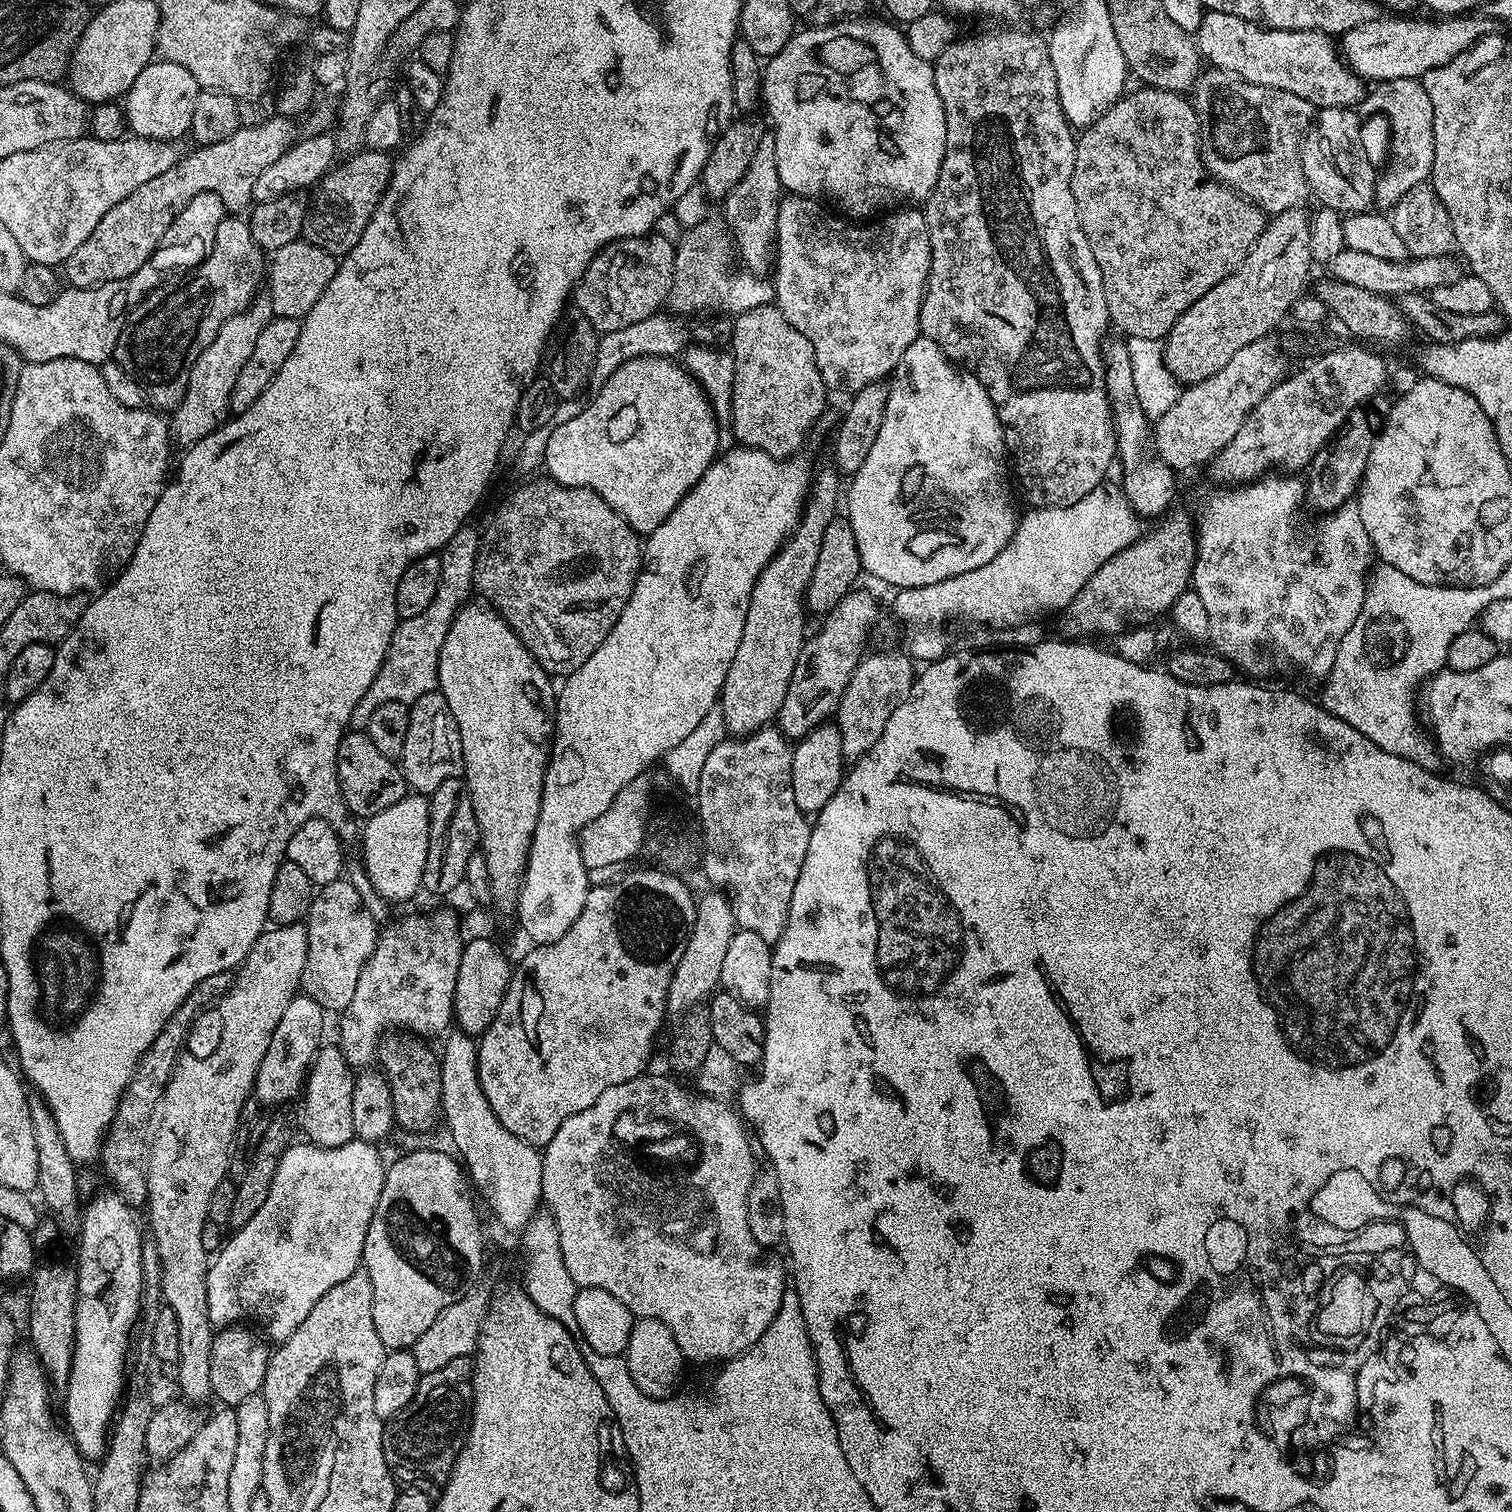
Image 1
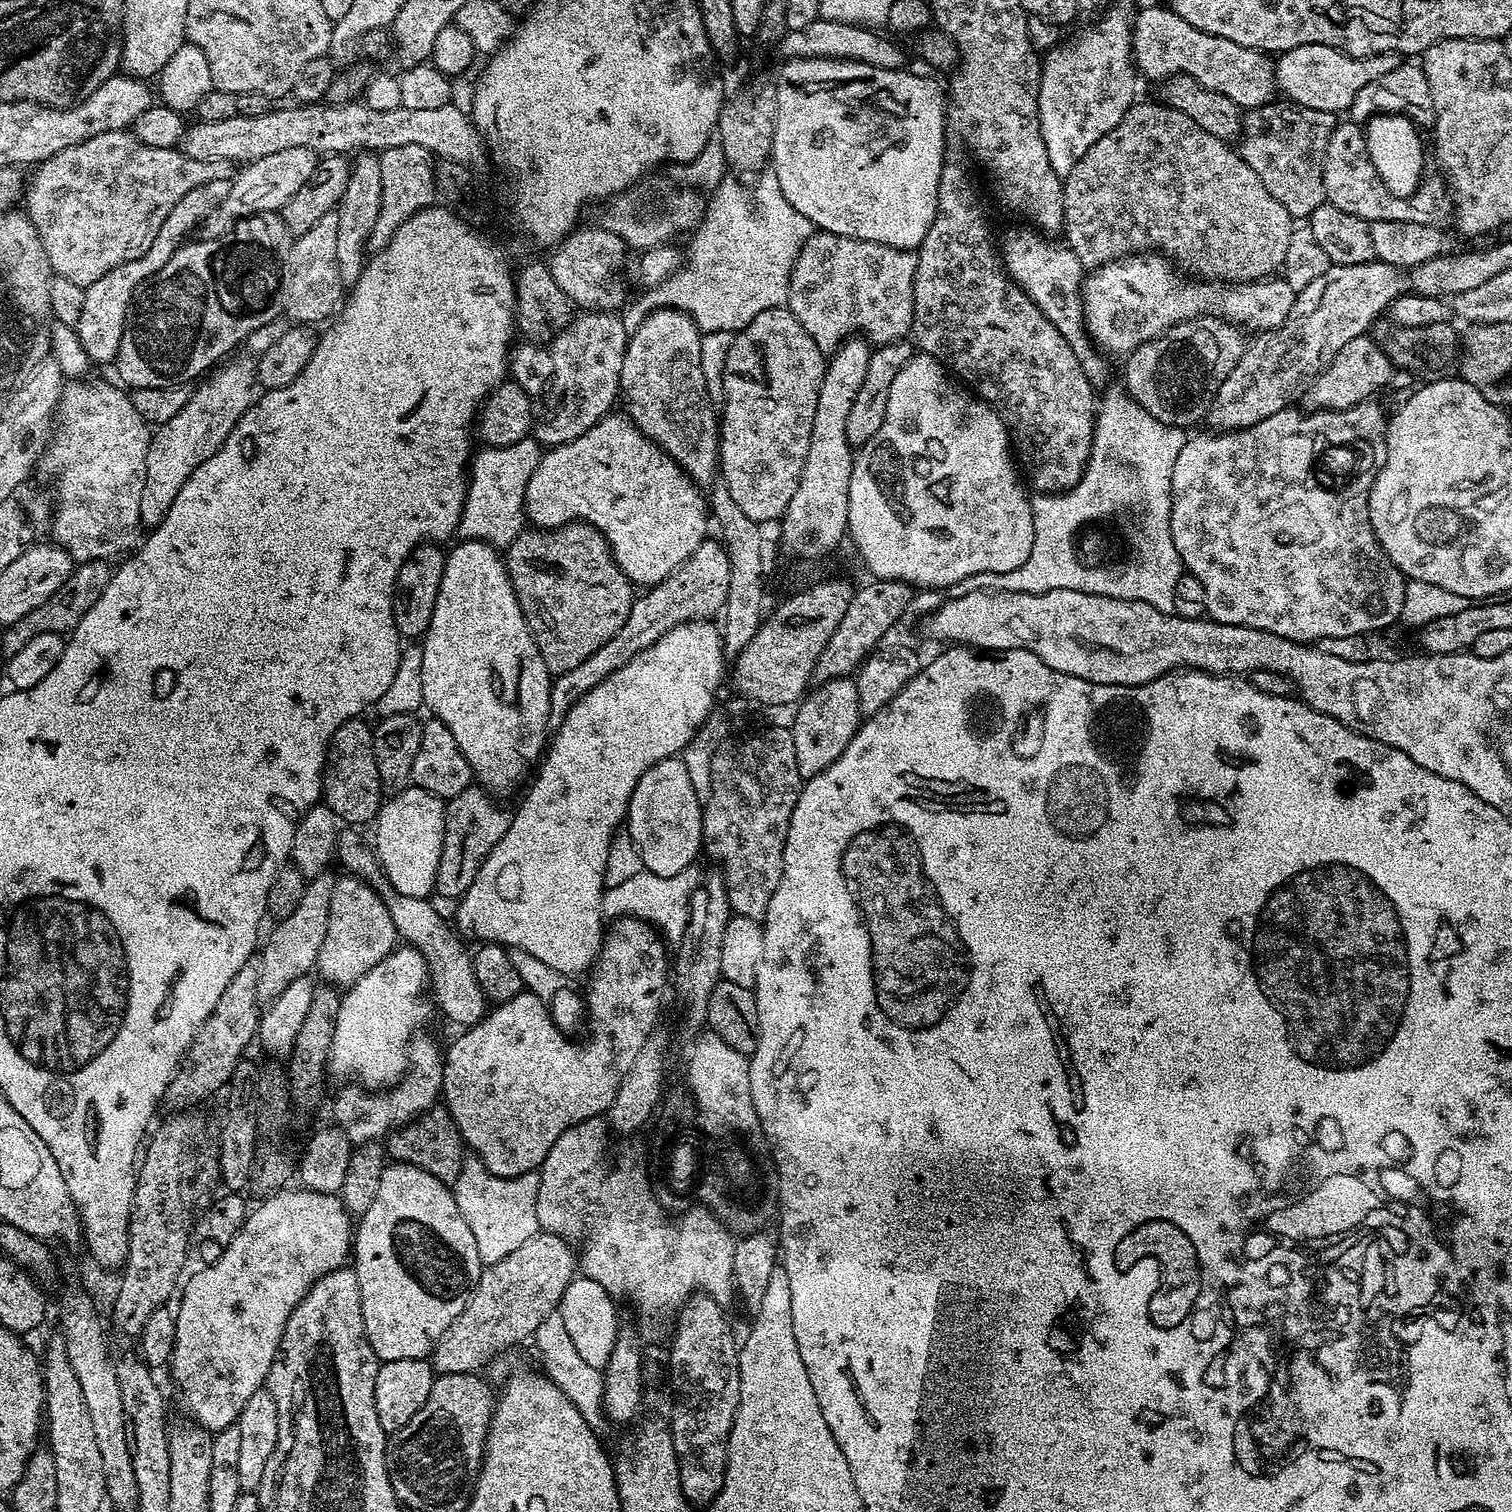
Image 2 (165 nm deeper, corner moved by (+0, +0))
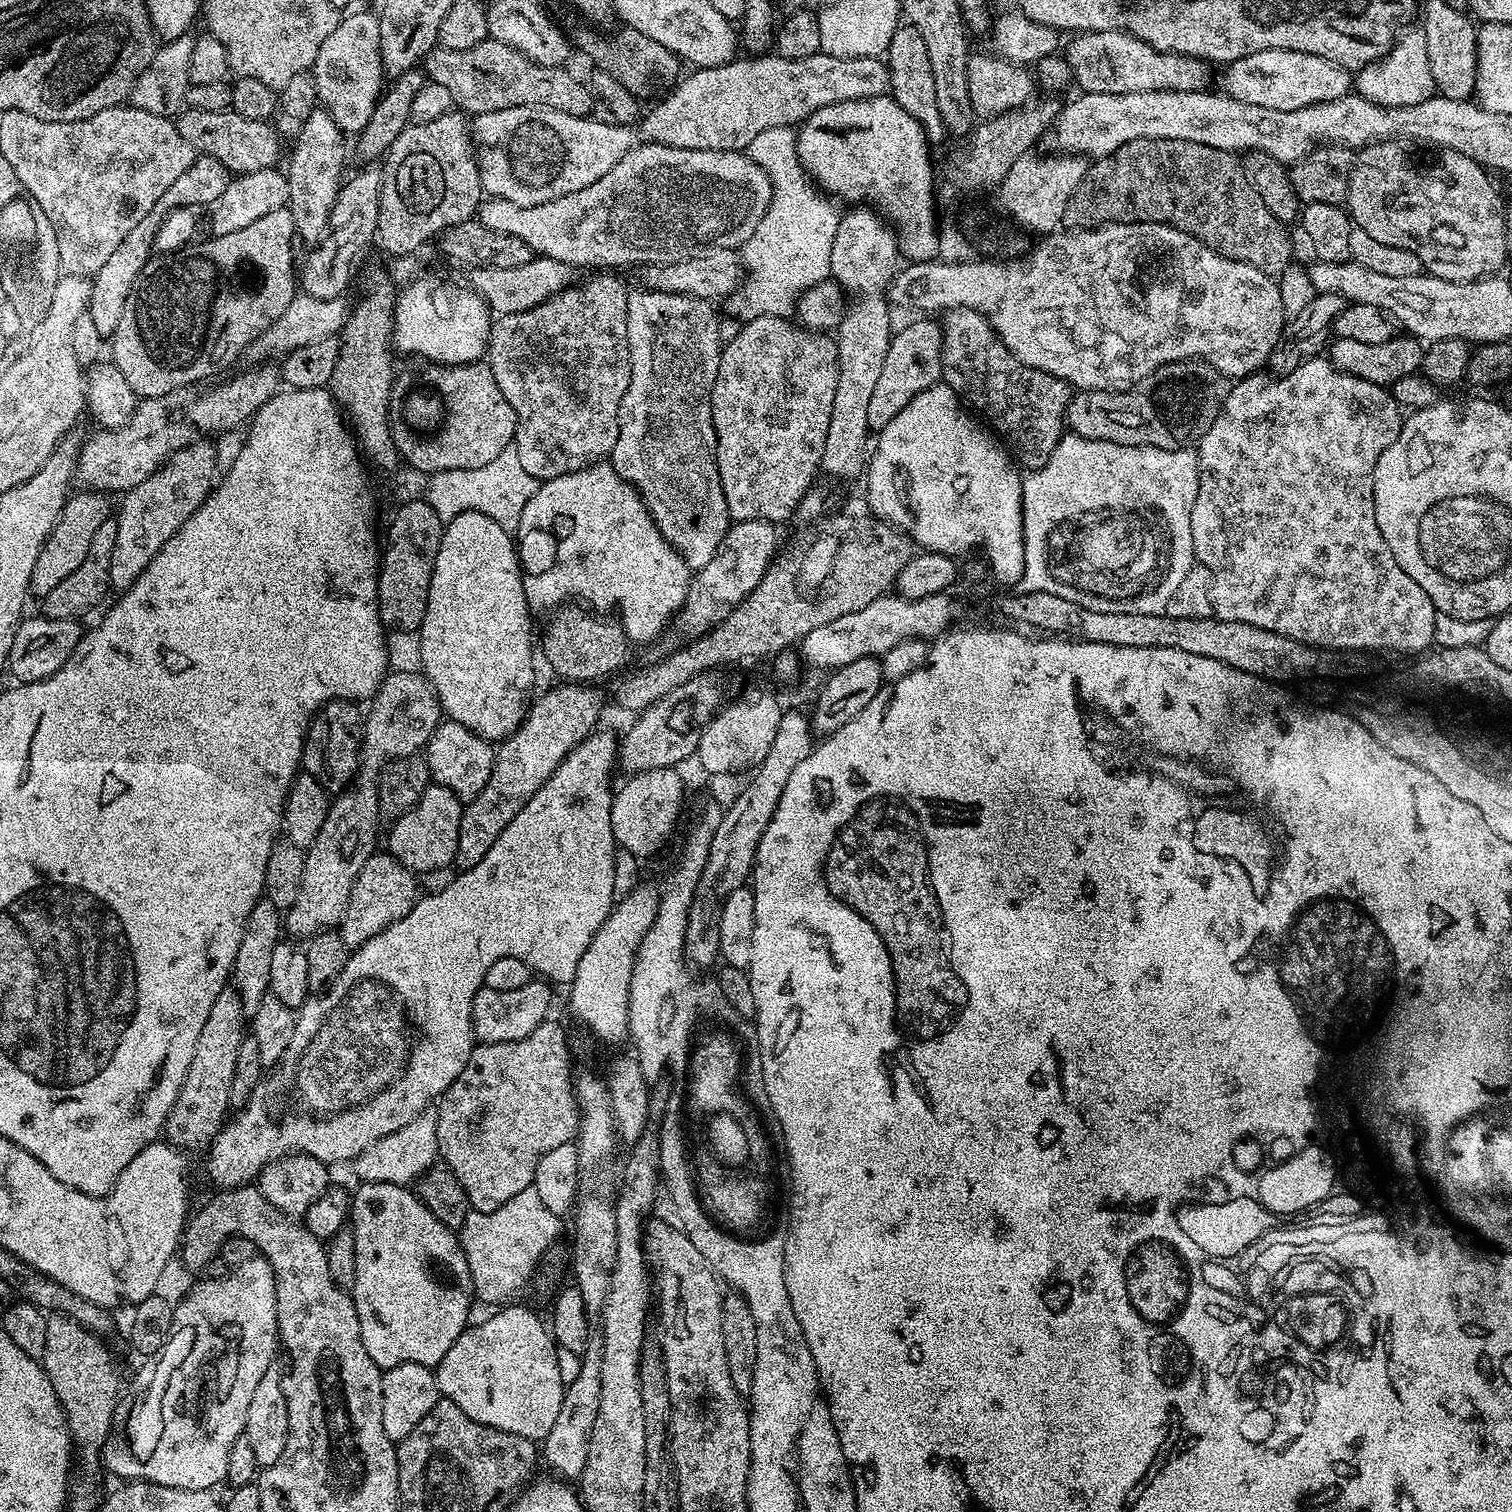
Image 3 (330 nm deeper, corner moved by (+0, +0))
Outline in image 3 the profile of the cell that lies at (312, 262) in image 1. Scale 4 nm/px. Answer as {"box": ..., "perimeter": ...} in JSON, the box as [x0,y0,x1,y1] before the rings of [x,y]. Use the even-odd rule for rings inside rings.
{"box":[298,166,384,300],"perimeter":[[[368,166],[365,172],[352,176],[340,185],[340,192],[334,202],[329,218],[329,236],[311,249],[308,261],[298,272],[298,284],[307,295],[314,298],[338,300],[352,284],[356,267],[364,260],[368,247],[377,239],[376,227],[380,213],[380,195],[384,189],[384,178],[379,167]]]}

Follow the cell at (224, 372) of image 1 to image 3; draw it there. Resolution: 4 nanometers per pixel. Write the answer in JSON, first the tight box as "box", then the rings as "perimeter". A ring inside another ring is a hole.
{"box":[110,442,216,590],"perimeter":[[[197,442],[189,445],[188,448],[180,449],[173,456],[169,457],[156,472],[150,474],[148,478],[138,486],[134,486],[131,492],[127,493],[123,497],[124,505],[120,508],[120,513],[115,517],[118,522],[118,538],[116,539],[116,545],[114,546],[114,554],[112,555],[112,561],[110,562],[110,585],[113,589],[120,588],[119,590],[128,589],[131,584],[139,578],[140,575],[146,570],[146,566],[150,566],[150,562],[157,554],[162,550],[162,546],[166,546],[166,542],[170,542],[170,538],[176,535],[176,531],[192,517],[194,510],[198,510],[202,506],[202,502],[213,491],[214,479],[212,475],[216,472],[216,448],[212,444],[206,444],[210,442]]]}

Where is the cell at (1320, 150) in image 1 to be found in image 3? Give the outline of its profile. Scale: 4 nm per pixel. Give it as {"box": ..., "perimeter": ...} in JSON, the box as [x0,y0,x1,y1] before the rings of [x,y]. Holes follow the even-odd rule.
{"box":[1346,142,1510,282],"perimeter":[[[1377,142],[1365,144],[1355,153],[1352,169],[1348,171],[1348,199],[1346,201],[1346,211],[1353,225],[1366,230],[1366,234],[1370,234],[1370,238],[1374,238],[1378,242],[1386,242],[1386,246],[1398,246],[1402,250],[1410,250],[1410,254],[1418,254],[1423,271],[1430,276],[1446,278],[1454,282],[1466,282],[1467,280],[1481,280],[1483,276],[1499,273],[1500,267],[1508,260],[1508,247],[1510,247],[1510,241],[1506,236],[1506,222],[1504,221],[1506,201],[1500,197],[1499,190],[1492,185],[1492,180],[1488,177],[1491,175],[1486,171],[1484,165],[1465,156],[1459,156],[1457,152],[1448,152],[1445,155],[1445,160],[1437,168],[1419,168],[1412,161],[1411,154],[1403,152],[1399,146],[1401,147],[1396,142]]]}

